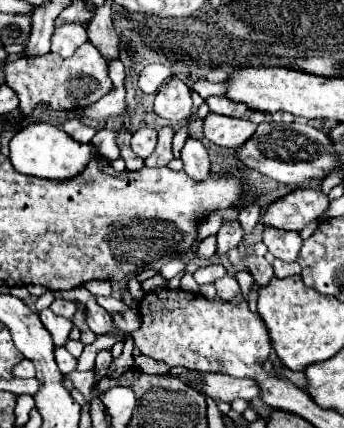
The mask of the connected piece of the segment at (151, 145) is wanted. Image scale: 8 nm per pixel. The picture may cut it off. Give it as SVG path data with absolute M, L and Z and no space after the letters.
M135 131L133 139L131 139L131 149L141 157L147 159L157 145L157 133L143 133L143 131Z

